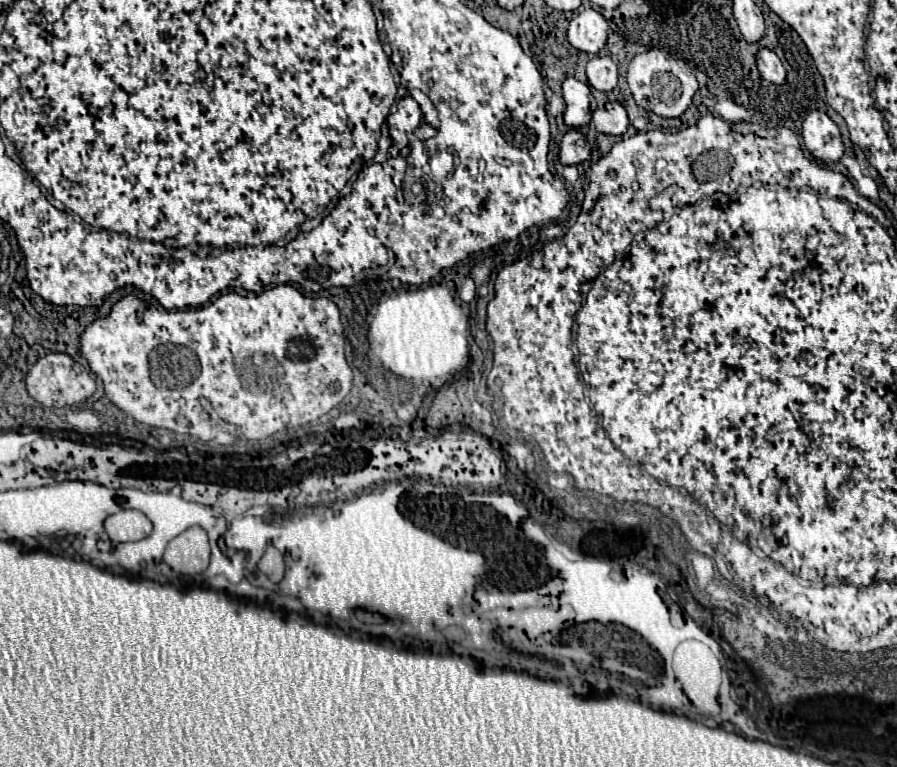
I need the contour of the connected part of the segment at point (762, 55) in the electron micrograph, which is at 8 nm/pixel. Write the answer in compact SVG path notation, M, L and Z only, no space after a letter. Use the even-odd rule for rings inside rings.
M761 47L757 51L757 63L759 63L759 71L761 75L771 81L771 83L783 83L785 81L785 69L783 69L783 63L781 59L775 55L775 51L767 49L767 47Z

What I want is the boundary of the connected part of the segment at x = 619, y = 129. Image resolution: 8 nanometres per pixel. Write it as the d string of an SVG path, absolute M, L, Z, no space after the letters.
M609 101L609 103L605 103L603 109L597 109L593 113L591 121L595 121L597 131L607 133L607 135L623 135L629 127L627 111L617 101Z

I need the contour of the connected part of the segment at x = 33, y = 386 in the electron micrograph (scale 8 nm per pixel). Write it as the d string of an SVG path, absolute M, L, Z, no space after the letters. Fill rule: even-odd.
M49 353L49 355L41 357L29 369L29 373L25 377L25 383L27 383L29 395L37 403L41 403L43 407L69 407L69 405L75 405L75 403L83 403L97 389L91 373L81 371L79 365L73 361L73 357L69 357L67 353Z

